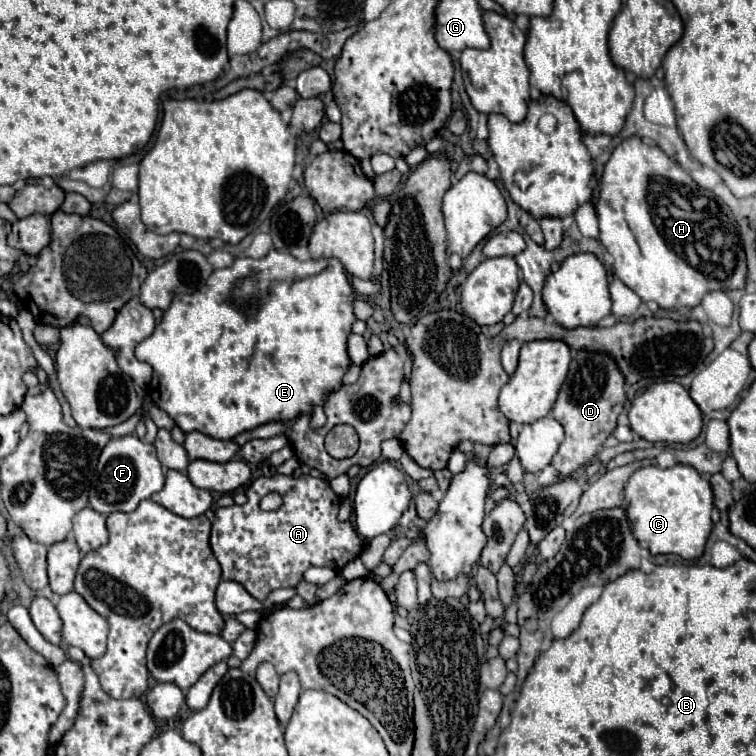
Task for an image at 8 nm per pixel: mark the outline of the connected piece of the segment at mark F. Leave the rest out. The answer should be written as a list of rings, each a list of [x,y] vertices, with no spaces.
[[[135,434],[109,440],[99,456],[95,474],[97,474],[97,486],[91,488],[93,494],[89,494],[89,506],[101,514],[133,512],[141,500],[159,492],[165,484],[163,468],[155,456],[153,444],[139,440]]]

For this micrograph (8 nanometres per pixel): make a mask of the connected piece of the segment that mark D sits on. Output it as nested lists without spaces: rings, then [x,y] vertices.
[[[577,350],[573,354],[565,384],[561,386],[553,404],[553,418],[565,428],[565,440],[551,462],[561,476],[571,476],[601,450],[605,438],[615,430],[625,402],[625,376],[619,370],[615,358],[607,352]]]

